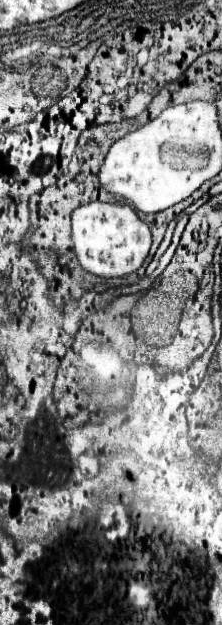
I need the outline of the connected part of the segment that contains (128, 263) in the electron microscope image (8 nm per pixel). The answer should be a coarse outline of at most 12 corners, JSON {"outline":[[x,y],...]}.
{"outline":[[127,204],[71,216],[77,262],[121,278],[143,264],[151,230]]}

